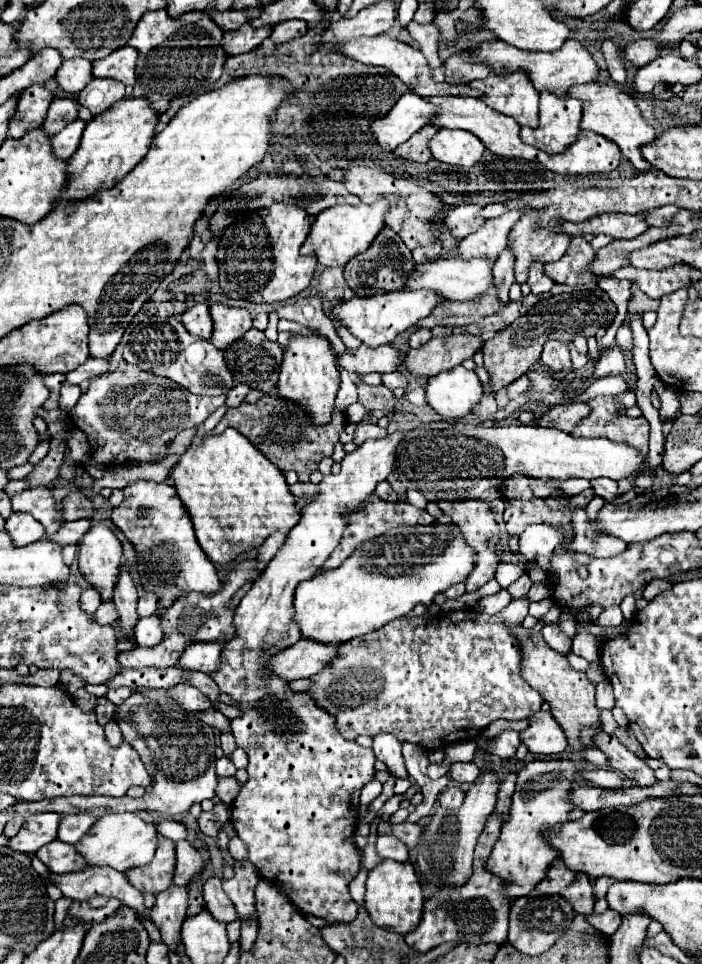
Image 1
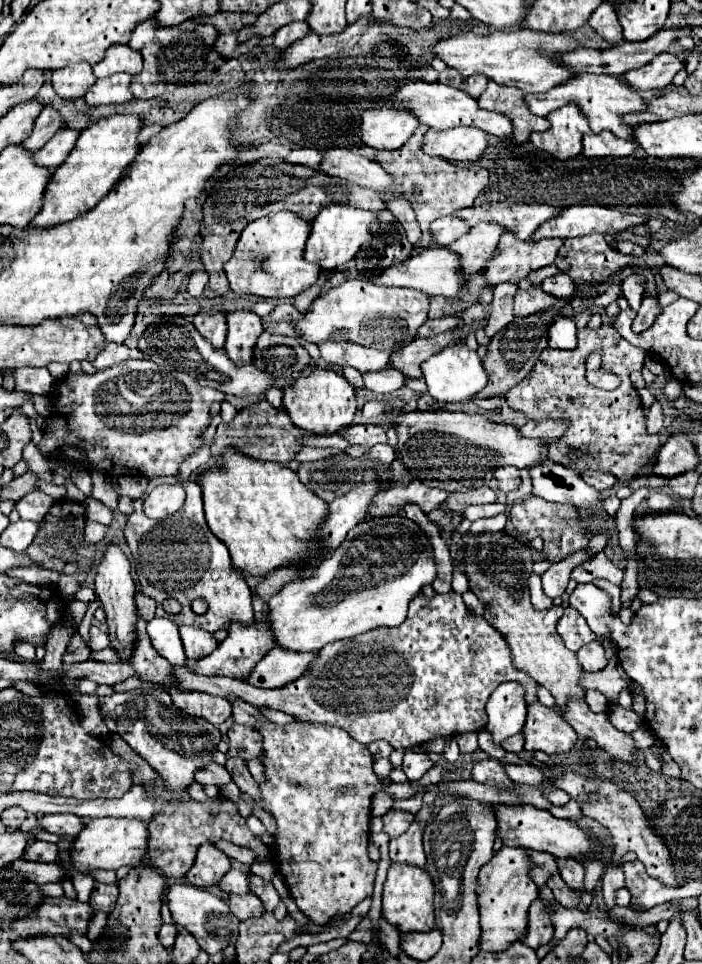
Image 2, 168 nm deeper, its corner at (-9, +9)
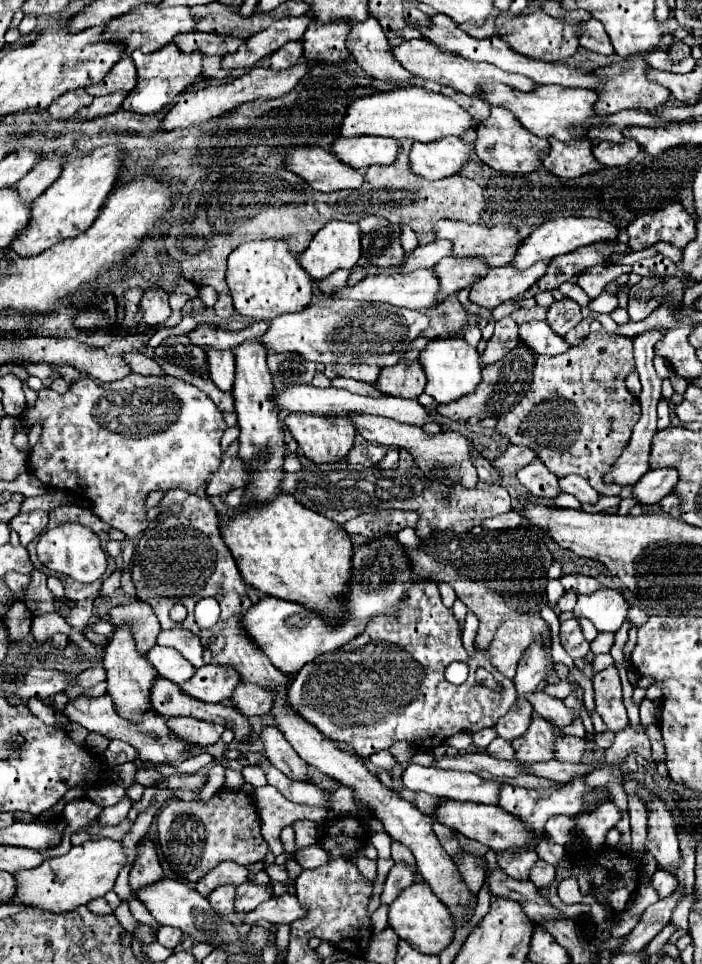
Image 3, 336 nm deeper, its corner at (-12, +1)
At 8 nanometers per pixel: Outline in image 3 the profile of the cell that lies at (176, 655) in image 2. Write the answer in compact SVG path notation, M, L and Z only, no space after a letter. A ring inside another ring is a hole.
M154 644L146 656L150 658L150 662L154 664L160 676L166 676L168 680L174 680L176 684L186 682L196 672L196 668L186 658L182 658L178 650L168 646Z

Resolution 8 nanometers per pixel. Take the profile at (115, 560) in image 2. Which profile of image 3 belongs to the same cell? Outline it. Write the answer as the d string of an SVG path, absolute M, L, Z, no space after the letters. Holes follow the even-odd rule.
M116 626L112 640L104 650L102 664L108 674L108 694L114 696L118 712L122 712L122 716L130 716L130 720L138 716L138 712L146 712L146 708L150 708L150 682L154 682L158 672L154 666L150 666L146 654L138 650L130 626Z

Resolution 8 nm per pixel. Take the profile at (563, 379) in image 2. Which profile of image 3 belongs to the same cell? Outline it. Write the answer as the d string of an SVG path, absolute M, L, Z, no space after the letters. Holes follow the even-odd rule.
M606 330L592 332L578 346L572 346L570 352L558 356L538 356L530 390L512 412L500 418L496 430L508 436L512 444L528 446L534 452L538 452L546 468L558 478L566 474L580 474L602 496L618 496L622 492L622 486L608 486L602 478L606 472L610 472L610 468L620 458L626 444L630 442L632 428L640 416L638 398L632 392L628 392L624 384L626 376L632 372L636 372L636 364L632 356L632 340L624 336L612 336Z

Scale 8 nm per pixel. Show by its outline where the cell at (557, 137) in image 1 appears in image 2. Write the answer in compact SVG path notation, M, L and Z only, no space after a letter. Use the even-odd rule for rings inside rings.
M569 104L551 112L547 120L551 122L551 128L547 132L531 134L531 144L557 160L577 158L583 150L583 134L591 132L583 112L575 104Z

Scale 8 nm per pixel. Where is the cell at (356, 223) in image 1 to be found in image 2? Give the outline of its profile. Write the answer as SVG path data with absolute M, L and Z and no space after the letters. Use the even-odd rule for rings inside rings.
M333 204L323 208L311 222L311 234L305 246L305 260L319 264L323 270L335 270L347 264L361 248L361 244L371 240L369 224L375 220L375 212L359 210L345 204Z

